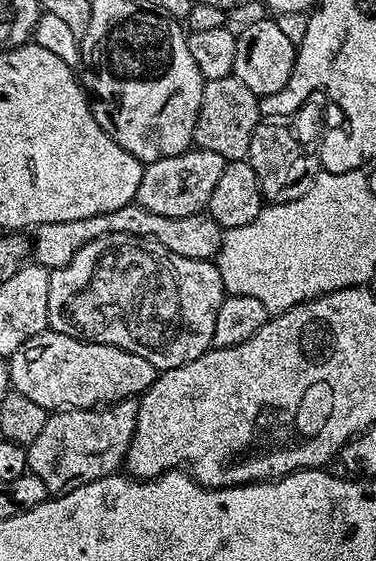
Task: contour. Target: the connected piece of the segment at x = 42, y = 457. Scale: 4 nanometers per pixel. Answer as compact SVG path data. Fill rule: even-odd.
M121 399L120 409L113 409L108 405L108 413L102 413L102 405L97 408L78 407L51 412L46 425L42 425L42 433L38 433L38 437L34 437L34 441L27 444L28 471L36 475L50 493L63 493L69 488L79 487L82 483L105 479L119 468L116 467L119 463L121 466L125 462L128 445L132 440L130 423L136 423L137 406L130 405L130 399ZM84 431L88 433L88 437L82 437ZM68 437L78 443L86 439L88 455L78 455L78 459L92 459L94 467L68 467Z

